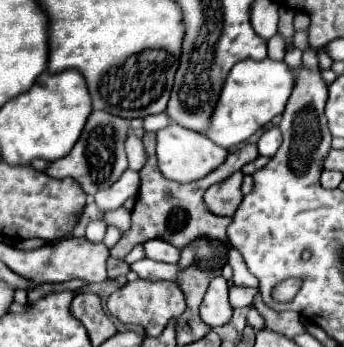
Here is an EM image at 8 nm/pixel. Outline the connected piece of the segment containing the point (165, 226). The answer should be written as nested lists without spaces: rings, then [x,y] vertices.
[[[146,133],[142,137],[144,141],[144,149],[146,149],[146,163],[140,169],[140,189],[138,189],[138,199],[136,199],[136,207],[132,211],[132,227],[126,235],[122,235],[122,239],[109,250],[110,256],[124,260],[126,255],[132,251],[132,247],[142,245],[146,241],[134,241],[134,239],[162,239],[172,243],[178,249],[184,249],[192,239],[198,237],[206,237],[206,239],[218,239],[218,241],[228,241],[226,237],[226,229],[232,223],[230,217],[218,217],[214,213],[208,211],[208,207],[204,205],[204,191],[214,185],[220,183],[222,179],[230,177],[232,173],[240,171],[246,163],[254,161],[258,157],[258,149],[254,143],[246,143],[244,147],[240,147],[240,151],[228,153],[226,161],[216,167],[212,173],[208,173],[206,177],[192,181],[192,183],[178,183],[178,181],[170,181],[166,179],[156,165],[156,151],[154,151],[154,133]]]

